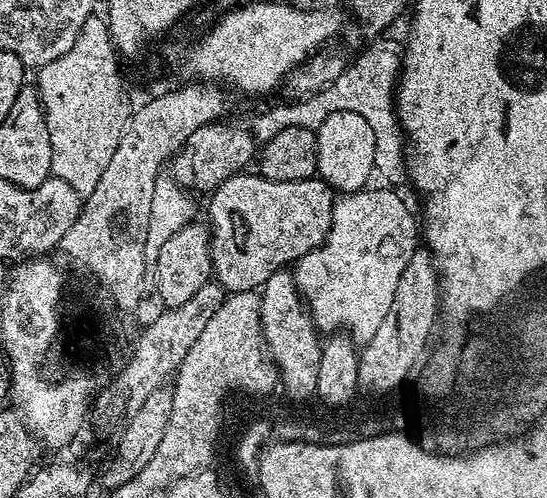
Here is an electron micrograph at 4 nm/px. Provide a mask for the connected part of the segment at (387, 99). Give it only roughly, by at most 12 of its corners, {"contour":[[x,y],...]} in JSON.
{"contour":[[377,36],[327,88],[251,123],[258,143],[359,112],[375,132],[378,175],[407,174],[395,91],[403,46]]}

